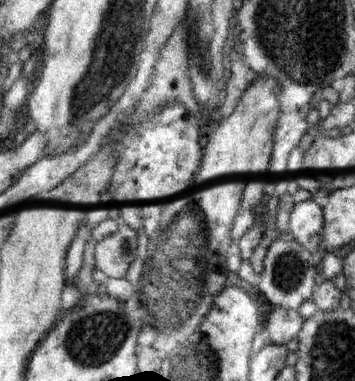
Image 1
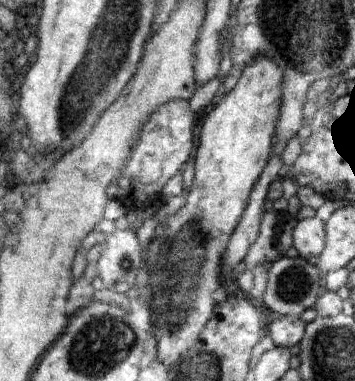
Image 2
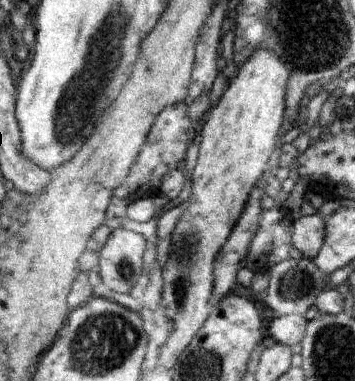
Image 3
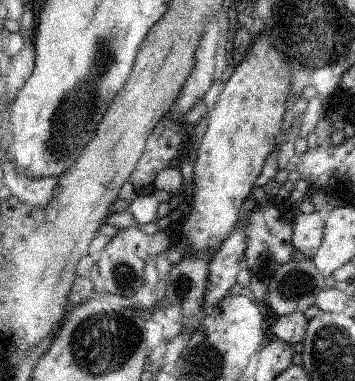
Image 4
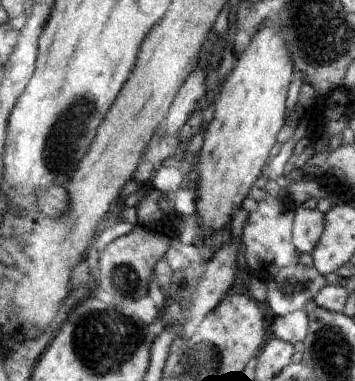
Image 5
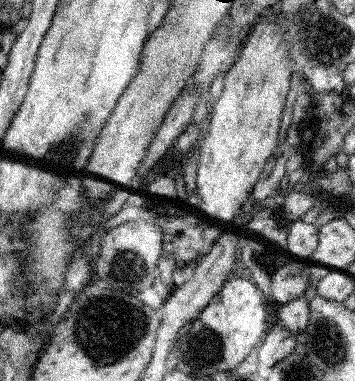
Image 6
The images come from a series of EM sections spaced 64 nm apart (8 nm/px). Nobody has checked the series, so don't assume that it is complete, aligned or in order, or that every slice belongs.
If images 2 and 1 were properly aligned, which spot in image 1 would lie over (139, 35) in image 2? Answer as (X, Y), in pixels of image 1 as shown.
(140, 45)

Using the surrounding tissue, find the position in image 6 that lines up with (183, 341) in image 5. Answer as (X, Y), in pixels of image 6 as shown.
(186, 329)

